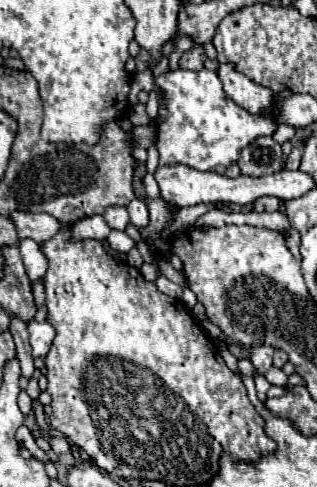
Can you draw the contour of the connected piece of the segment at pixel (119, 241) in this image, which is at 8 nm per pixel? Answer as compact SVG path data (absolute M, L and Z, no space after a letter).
M112 230L110 234L108 234L108 244L110 244L110 248L112 250L118 250L118 252L130 252L130 248L134 246L134 242L132 242L132 238L126 234L126 232L120 232L120 230Z

